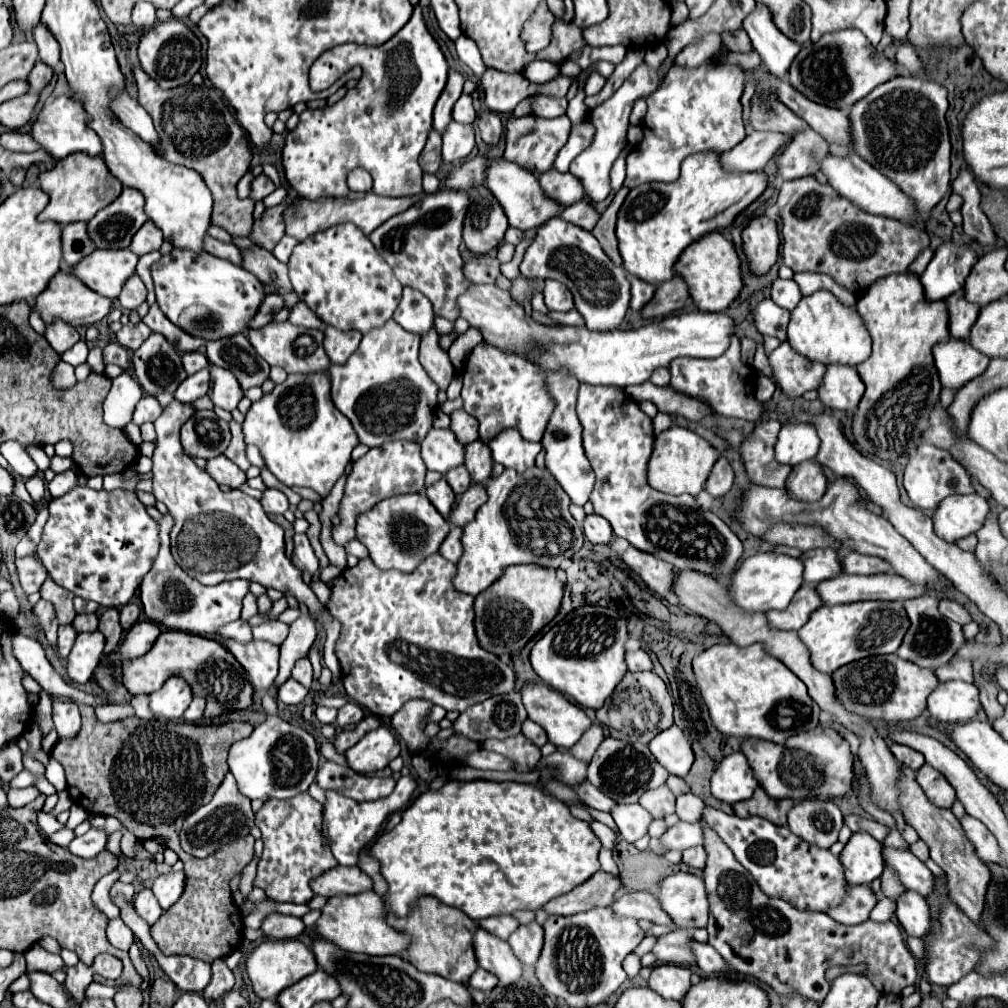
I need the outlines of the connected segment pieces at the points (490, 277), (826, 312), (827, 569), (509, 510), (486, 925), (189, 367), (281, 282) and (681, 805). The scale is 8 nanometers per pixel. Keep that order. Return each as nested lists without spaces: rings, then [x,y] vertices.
[[[477,255],[463,263],[463,273],[471,283],[495,283],[501,271],[495,255]]]
[[[817,291],[797,303],[797,307],[791,311],[787,341],[793,351],[823,365],[839,363],[857,367],[871,355],[871,337],[863,327],[859,313],[841,305],[829,291]]]
[[[815,549],[815,551],[805,551],[799,559],[805,565],[803,569],[803,581],[807,585],[815,585],[819,581],[825,581],[841,569],[837,569],[837,557],[839,553],[833,553],[831,549]]]
[[[533,467],[531,473],[523,475],[505,469],[499,477],[489,479],[487,493],[487,503],[481,505],[475,519],[463,527],[463,555],[453,577],[455,591],[477,597],[491,587],[509,565],[535,563],[557,569],[563,557],[571,557],[581,549],[585,537],[581,525],[577,525],[569,513],[569,495],[547,469]]]
[[[495,915],[495,917],[487,917],[487,919],[481,919],[479,921],[479,927],[489,931],[491,935],[507,941],[509,935],[519,927],[519,921],[511,915]]]
[[[199,351],[185,353],[185,355],[181,357],[181,361],[183,361],[183,367],[185,367],[187,375],[193,375],[193,373],[197,373],[197,371],[201,371],[201,369],[205,369],[205,367],[209,365],[207,357],[205,357],[203,353],[199,353]]]
[[[253,247],[253,249],[245,249],[243,253],[245,253],[245,269],[247,271],[257,275],[263,283],[277,283],[281,287],[279,293],[285,293],[291,289],[289,277],[287,277],[287,265],[277,261],[271,251]]]
[[[685,793],[677,797],[677,807],[675,813],[681,821],[699,821],[701,819],[701,809],[703,809],[703,801],[693,795],[693,793]]]

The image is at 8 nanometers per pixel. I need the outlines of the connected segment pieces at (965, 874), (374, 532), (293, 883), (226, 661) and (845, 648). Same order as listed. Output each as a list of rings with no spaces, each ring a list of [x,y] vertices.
[[[901,767],[901,807],[905,813],[907,823],[919,833],[919,837],[927,843],[931,859],[945,871],[947,887],[951,899],[961,907],[961,911],[973,921],[981,923],[981,915],[985,909],[985,893],[991,881],[991,871],[987,865],[977,857],[971,841],[967,839],[959,819],[953,815],[951,809],[935,807],[921,787],[915,781],[915,773],[911,769]]]
[[[401,495],[379,501],[369,513],[357,517],[357,539],[369,549],[369,557],[379,569],[411,573],[427,555],[435,553],[449,533],[449,523],[429,505],[425,495]]]
[[[305,791],[285,801],[267,801],[255,813],[255,825],[263,833],[265,849],[253,885],[263,889],[267,897],[279,902],[307,903],[313,897],[309,881],[317,873],[337,865],[323,835],[321,811],[323,805]]]
[[[163,631],[143,657],[137,657],[123,665],[123,681],[131,695],[149,695],[161,689],[161,685],[171,675],[185,679],[193,691],[193,697],[203,697],[207,701],[205,721],[213,721],[219,715],[247,709],[253,703],[253,685],[247,679],[245,669],[219,641],[209,637],[183,631]]]
[[[863,601],[839,607],[821,605],[797,633],[811,653],[811,665],[821,673],[833,673],[841,665],[861,657],[895,653],[907,627],[909,619],[905,617],[901,601]]]

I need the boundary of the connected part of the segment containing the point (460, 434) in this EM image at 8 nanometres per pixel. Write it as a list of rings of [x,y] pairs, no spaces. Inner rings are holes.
[[[463,409],[453,411],[451,413],[451,431],[455,433],[457,441],[461,441],[461,445],[467,445],[477,439],[477,419],[471,417],[469,413],[465,413]]]

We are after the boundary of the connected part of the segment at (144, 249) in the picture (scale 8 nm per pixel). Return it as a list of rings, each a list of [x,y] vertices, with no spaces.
[[[145,221],[145,225],[137,231],[137,235],[133,237],[129,249],[133,253],[139,253],[145,255],[145,253],[151,253],[151,251],[157,251],[159,247],[163,245],[163,233],[151,223],[151,221]]]

